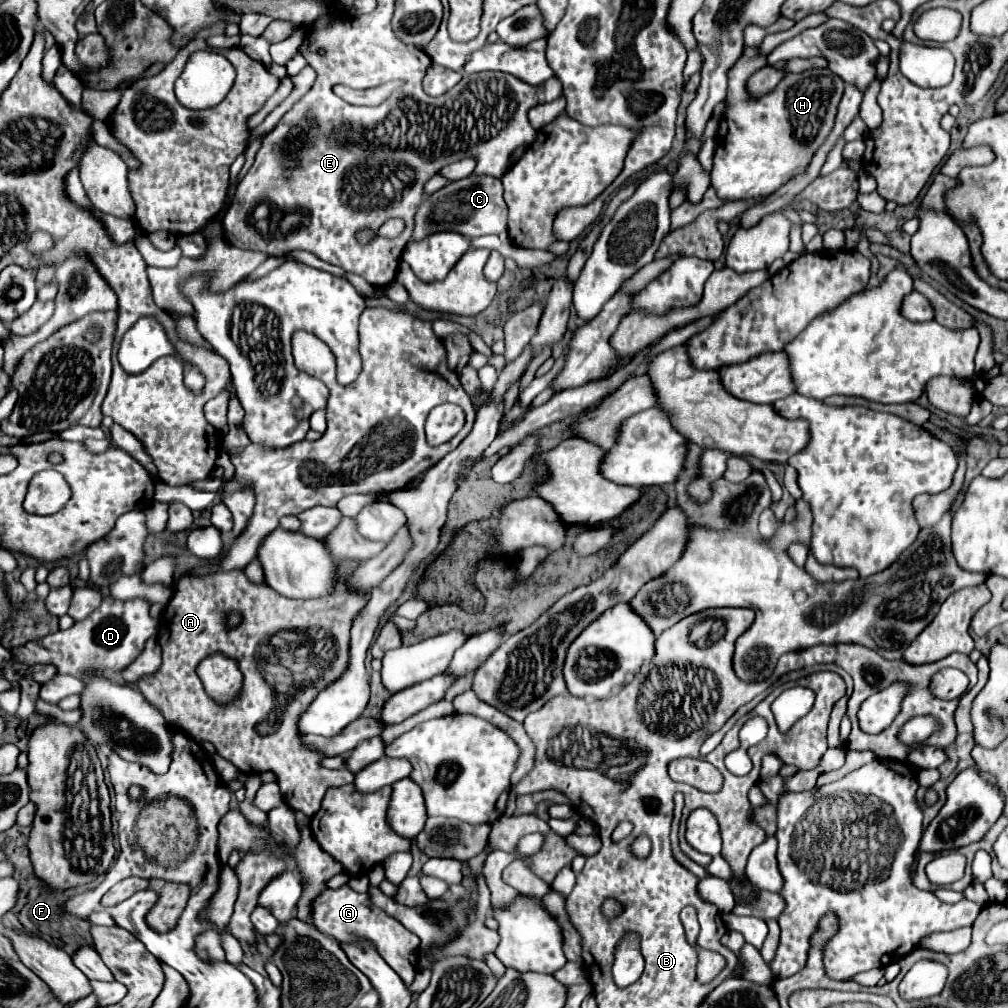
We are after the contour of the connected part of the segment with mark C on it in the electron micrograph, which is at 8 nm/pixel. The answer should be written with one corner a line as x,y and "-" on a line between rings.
465,177
453,181
433,195
425,197
415,213
415,227
411,241
421,241
433,233
453,231
463,237
481,237
481,235
499,235
507,231
507,209
503,201
501,179
495,177

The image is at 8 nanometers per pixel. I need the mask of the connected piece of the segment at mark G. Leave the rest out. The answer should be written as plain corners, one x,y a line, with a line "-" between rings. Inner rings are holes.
349,885
339,889
327,889
315,903
313,903
313,923
321,933
335,937
337,941
371,941
377,953
385,959
385,963
405,981
405,985
413,983
417,975
417,949
419,937
407,931
397,919
389,917
383,909
371,905
367,893
357,893

